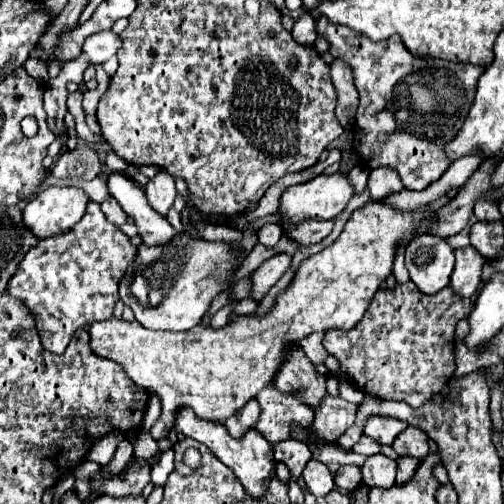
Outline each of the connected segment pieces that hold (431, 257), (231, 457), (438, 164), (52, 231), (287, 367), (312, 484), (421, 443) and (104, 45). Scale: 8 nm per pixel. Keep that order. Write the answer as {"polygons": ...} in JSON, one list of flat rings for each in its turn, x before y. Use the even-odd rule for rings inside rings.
{"polygons":[[[421,234,405,248,405,266,409,276,425,294,435,294,449,284,453,264,453,248,439,236]],[[181,408,181,412,177,412,177,420,173,422,173,430,199,440,201,444,207,444,207,448,237,474,237,478,241,480,241,484,245,486,245,490,249,494,253,494,253,496,265,494,269,480,275,476,275,460,273,460,271,444,255,428,249,428,249,432,245,432,245,436,241,440,237,440,237,438,229,436,229,432,223,424,201,420,195,416,195,412,191,408],[271,470,273,470,273,474,271,474]],[[325,16,317,18,315,30,317,36,329,42,329,52,347,62,353,70,355,88,359,92,359,108,355,116,355,148,363,152,367,166,385,166,397,170,399,178,403,178,403,184,409,190,423,190,431,182,439,180,451,166,449,156,445,156,443,144,449,144,449,140,453,140,453,136,457,136,457,132,461,130,461,124,465,122,465,116,473,106,477,80,485,68,435,58,415,58,405,48,399,36,373,42,367,36,361,36,361,32,349,32,349,28,341,28,339,24,325,20]],[[51,186,37,192,23,210,25,226,39,240,67,232,75,226,83,214,89,196,81,188]],[[299,344,297,348,289,348,289,356,285,356,285,364,277,370,273,384,285,394,297,394,301,402,311,408,317,406,321,396,325,396,325,376,315,370]],[[315,458,309,460,307,468,303,470,303,476,305,476,305,484,309,486,309,490,317,498,319,496,327,496,335,488,335,482,333,482,333,476,331,476,329,468,325,468,325,464,321,464]],[[407,426,405,432,401,432,401,436,393,442,393,448,399,456,413,456,421,460,429,454,429,438,419,428]],[[111,30,97,32,97,34,89,36,89,40,85,40,83,54,89,58,91,66,97,66,97,64,103,64,105,60,109,60,111,56,115,56,119,46,121,46,121,40]]]}

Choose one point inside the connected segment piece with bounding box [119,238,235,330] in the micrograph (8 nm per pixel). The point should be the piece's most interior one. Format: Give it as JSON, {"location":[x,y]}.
{"location":[207,269]}

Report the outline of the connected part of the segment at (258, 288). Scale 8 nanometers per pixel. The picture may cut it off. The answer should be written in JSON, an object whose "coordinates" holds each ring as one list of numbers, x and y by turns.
{"coordinates":[[279,252,265,260,251,276,253,280,253,298,261,300,263,294,269,292,269,288,285,274,285,270,291,266,291,256,287,252]]}

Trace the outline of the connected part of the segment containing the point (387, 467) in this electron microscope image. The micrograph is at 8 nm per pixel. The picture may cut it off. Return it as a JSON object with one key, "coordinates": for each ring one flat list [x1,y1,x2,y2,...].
{"coordinates":[[373,454,367,456,365,464,363,464,363,482,373,488,373,486,381,486,381,488,389,488,395,484,395,470,397,464,395,460,383,456,383,454]]}

